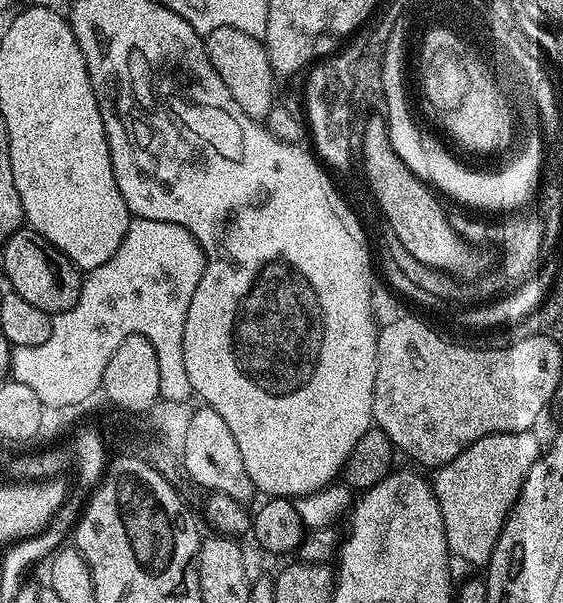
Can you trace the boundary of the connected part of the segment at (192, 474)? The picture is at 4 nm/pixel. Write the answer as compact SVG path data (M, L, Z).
M206 405L196 406L186 434L184 463L186 478L204 487L204 492L218 493L225 497L233 497L233 501L244 505L257 495L249 473L245 473L245 463L241 461L241 451L237 449L237 441L233 441L233 433L229 433L229 425L225 425L225 417Z

